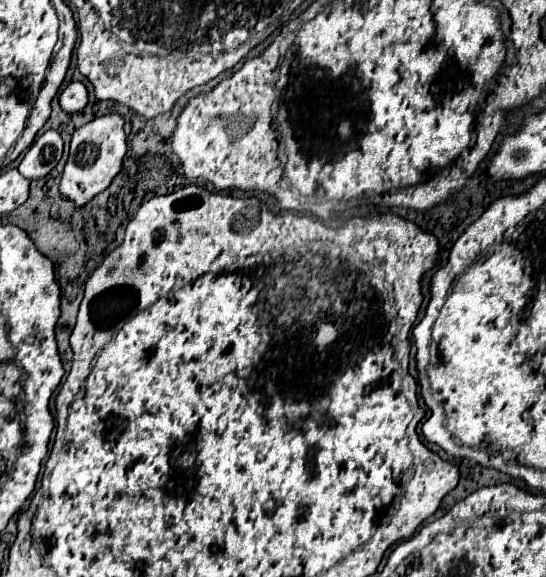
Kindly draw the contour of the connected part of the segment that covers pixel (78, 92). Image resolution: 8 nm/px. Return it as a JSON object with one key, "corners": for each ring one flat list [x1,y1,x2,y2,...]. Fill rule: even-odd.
{"corners":[[69,83,59,95,59,105,65,113,79,113,87,105,87,89,83,83]]}

